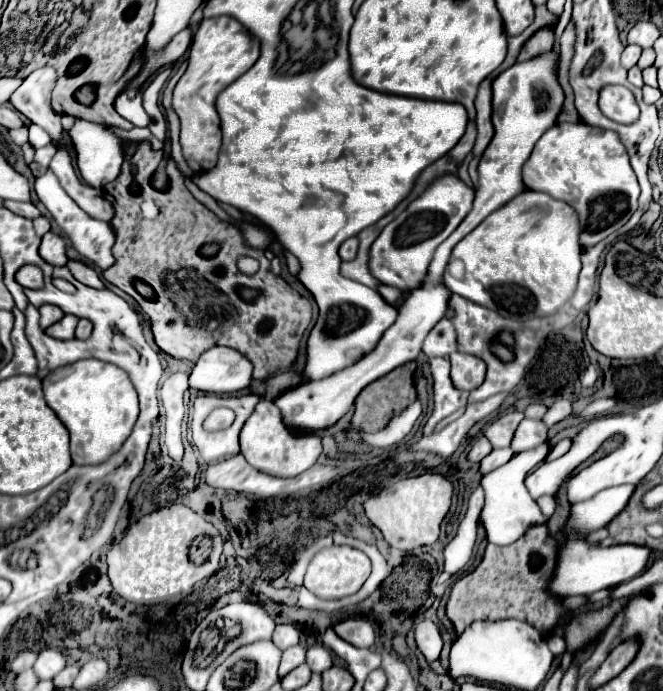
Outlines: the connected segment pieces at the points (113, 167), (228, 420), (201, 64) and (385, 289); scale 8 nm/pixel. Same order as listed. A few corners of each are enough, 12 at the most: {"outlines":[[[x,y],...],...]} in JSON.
{"outlines":[[[75,120],[69,132],[85,184],[117,178],[121,140],[103,124]],[[215,408],[203,422],[207,430],[231,426],[235,414],[229,408]],[[233,16],[201,22],[173,90],[195,174],[217,164],[217,94],[259,58]],[[379,285],[378,292],[392,305],[405,295],[405,292],[391,286]]]}

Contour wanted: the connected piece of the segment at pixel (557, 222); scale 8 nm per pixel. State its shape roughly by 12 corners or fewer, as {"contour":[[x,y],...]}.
{"contour":[[525,190],[451,254],[453,294],[549,316],[577,288],[577,212]]}

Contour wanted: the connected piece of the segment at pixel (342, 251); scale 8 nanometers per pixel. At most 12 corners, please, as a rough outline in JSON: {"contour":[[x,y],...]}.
{"contour":[[357,236],[345,240],[339,248],[341,260],[353,260],[357,254]]}

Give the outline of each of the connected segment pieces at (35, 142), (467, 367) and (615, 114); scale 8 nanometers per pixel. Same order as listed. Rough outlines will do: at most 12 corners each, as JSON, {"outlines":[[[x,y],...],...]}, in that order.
{"outlines":[[[37,124],[29,126],[29,142],[33,148],[49,144],[51,138]],[[465,352],[451,354],[451,380],[459,390],[475,390],[487,366]],[[603,86],[599,110],[615,122],[639,118],[625,86]]]}

